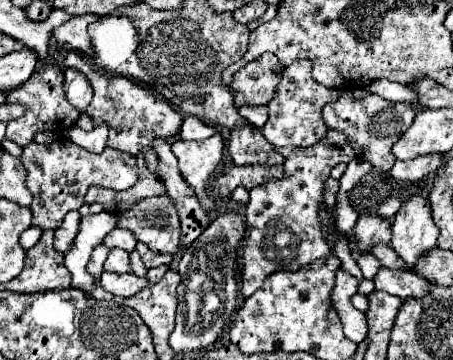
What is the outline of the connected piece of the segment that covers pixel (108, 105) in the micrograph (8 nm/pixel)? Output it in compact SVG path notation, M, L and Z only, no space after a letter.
M69 52L67 58L65 58L65 66L83 72L87 76L87 80L91 82L95 94L93 94L93 100L87 106L85 112L93 118L95 126L99 126L99 124L109 126L107 146L123 150L123 152L129 152L133 156L143 154L145 162L147 162L147 168L153 174L157 174L157 178L159 178L159 170L157 170L159 156L155 154L153 142L157 138L161 138L161 140L177 140L183 116L177 110L173 110L167 102L163 102L155 94L151 94L145 88L141 88L137 82L131 82L131 78L123 78L123 76L121 78L107 78L107 76L101 76L99 72L95 72L87 64L87 60L81 54Z

